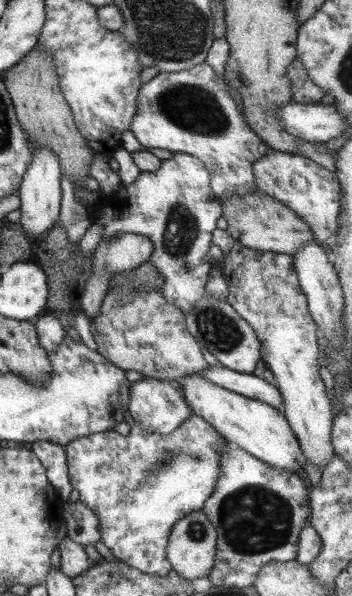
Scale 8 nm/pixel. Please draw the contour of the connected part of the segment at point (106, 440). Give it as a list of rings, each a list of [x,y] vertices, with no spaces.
[[[196,415],[188,418],[182,425],[178,426],[178,429],[175,429],[174,432],[167,436],[154,435],[153,433],[147,432],[137,423],[131,427],[132,429],[128,436],[118,434],[118,432],[115,432],[114,430],[103,431],[98,434],[74,440],[66,445],[64,448],[67,455],[70,483],[72,484],[73,489],[76,489],[80,493],[79,501],[83,502],[90,510],[92,510],[92,512],[94,512],[96,517],[98,517],[100,523],[100,540],[112,551],[114,557],[120,562],[126,563],[128,566],[138,569],[144,574],[164,577],[173,569],[166,557],[169,534],[172,527],[180,520],[180,518],[190,514],[190,512],[203,510],[205,502],[212,496],[212,492],[214,491],[221,471],[221,453],[218,453],[217,450],[225,448],[225,445],[223,444],[224,438],[222,438],[218,432],[214,431],[214,428],[212,428],[206,420],[203,420],[202,417]]]

